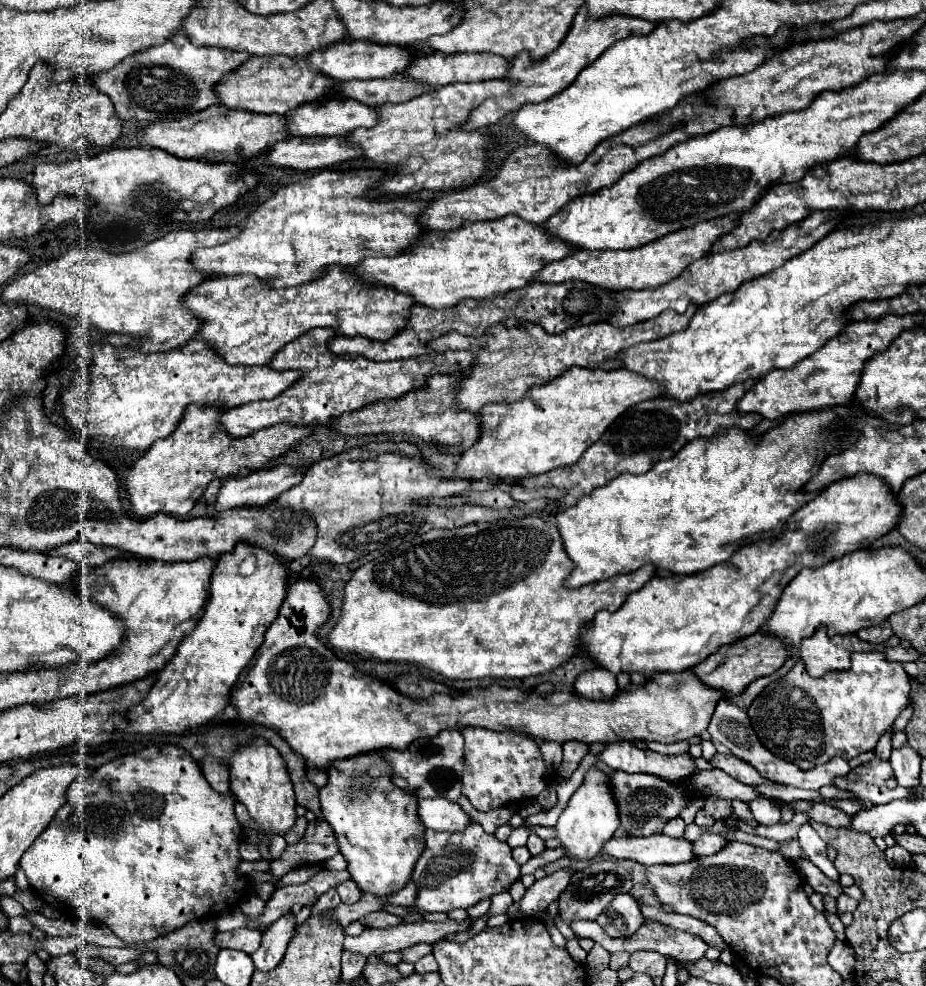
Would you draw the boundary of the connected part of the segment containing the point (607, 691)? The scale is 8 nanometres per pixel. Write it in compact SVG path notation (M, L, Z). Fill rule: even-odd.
M594 668L588 672L582 672L576 682L574 682L574 690L586 698L594 698L594 700L610 700L616 692L616 676L610 670L604 668Z

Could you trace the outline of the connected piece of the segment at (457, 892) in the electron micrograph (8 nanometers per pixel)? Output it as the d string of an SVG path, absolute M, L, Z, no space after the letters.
M472 822L462 830L460 844L452 844L454 834L426 830L426 850L416 862L412 880L418 884L416 908L426 912L450 912L454 908L470 908L484 898L506 892L520 876L520 866L512 860L512 850L506 842L486 834L484 828Z

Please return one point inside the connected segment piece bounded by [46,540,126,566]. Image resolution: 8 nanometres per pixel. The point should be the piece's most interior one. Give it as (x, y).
(81, 551)

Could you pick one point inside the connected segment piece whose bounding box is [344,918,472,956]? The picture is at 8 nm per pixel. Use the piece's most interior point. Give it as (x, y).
(371, 941)

